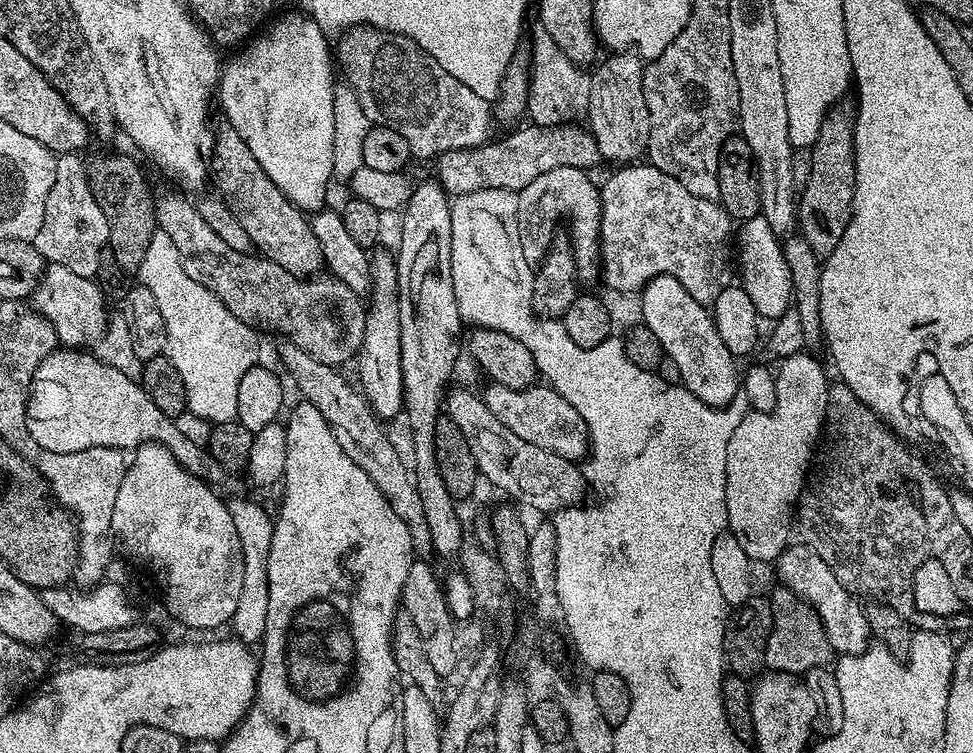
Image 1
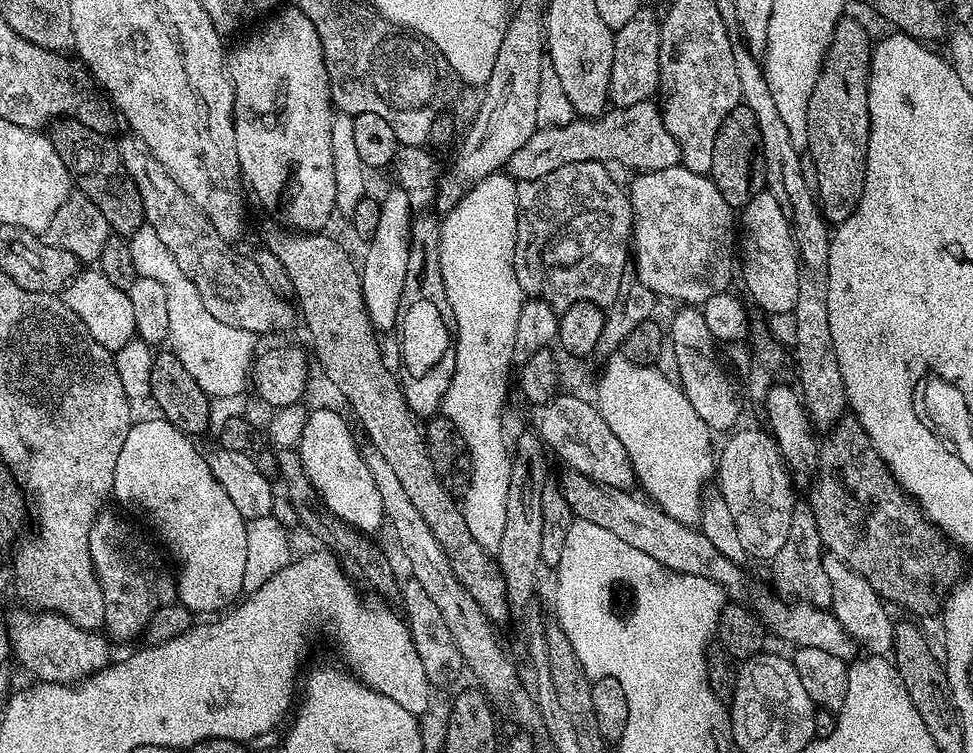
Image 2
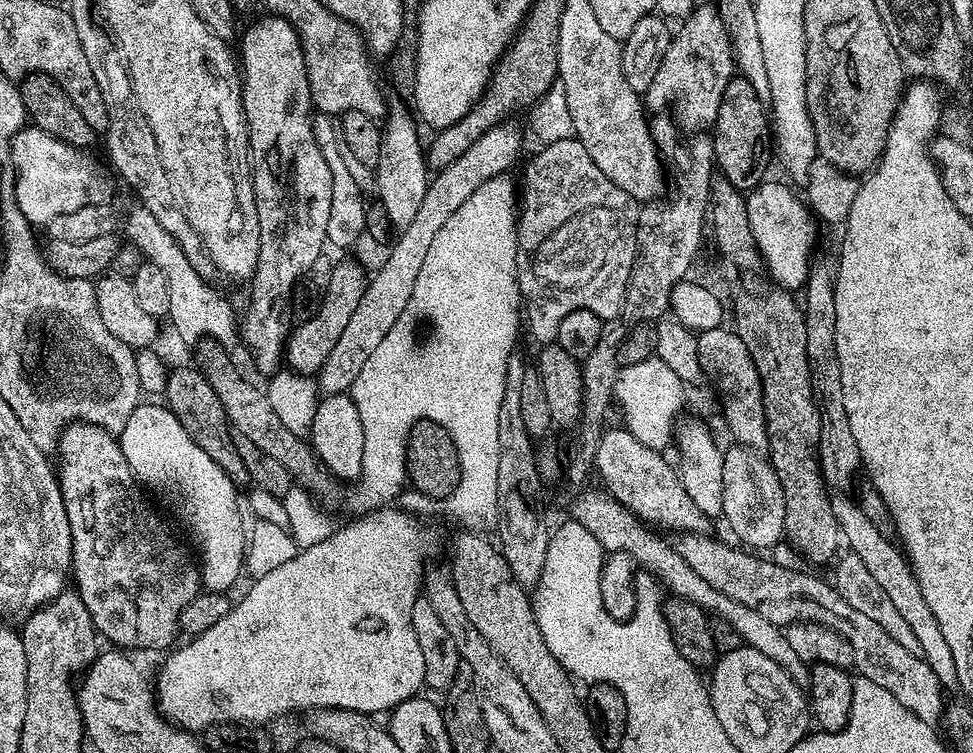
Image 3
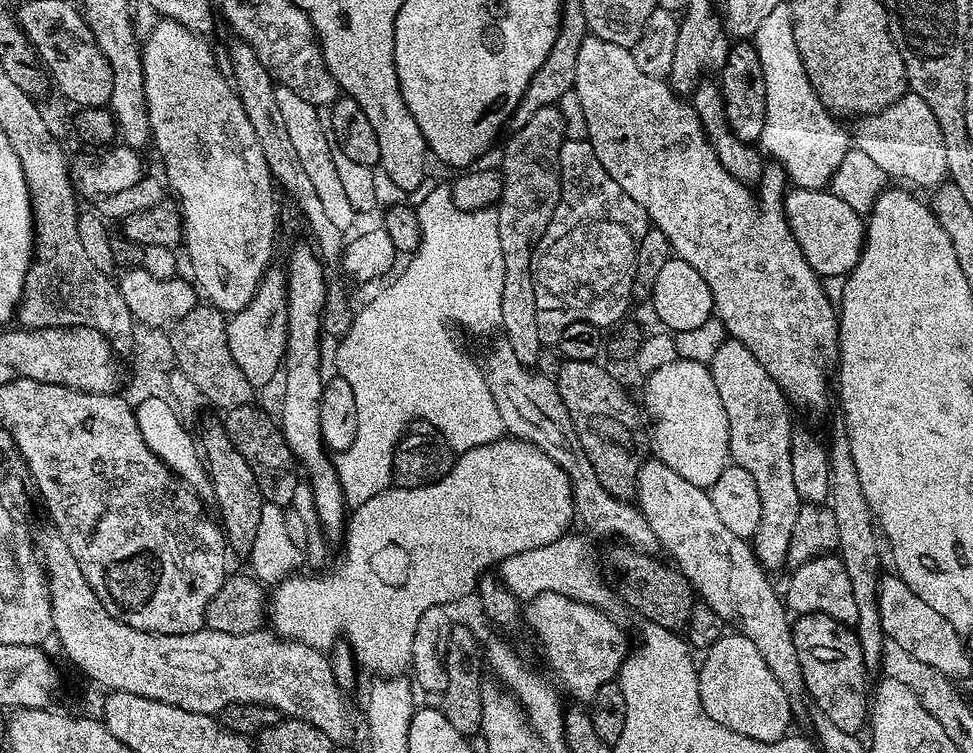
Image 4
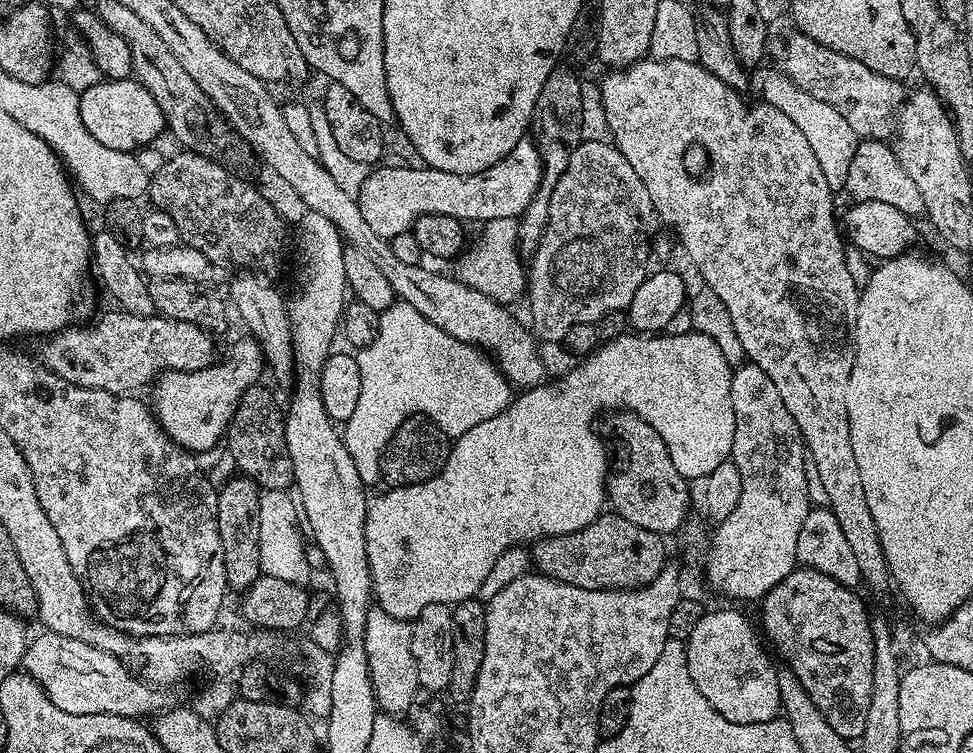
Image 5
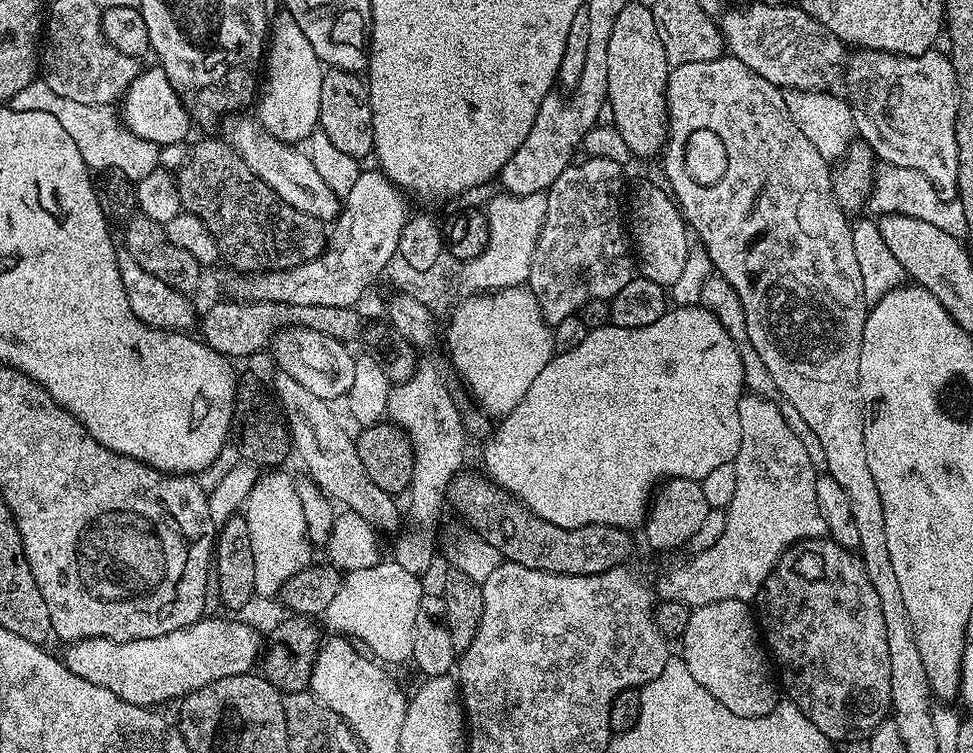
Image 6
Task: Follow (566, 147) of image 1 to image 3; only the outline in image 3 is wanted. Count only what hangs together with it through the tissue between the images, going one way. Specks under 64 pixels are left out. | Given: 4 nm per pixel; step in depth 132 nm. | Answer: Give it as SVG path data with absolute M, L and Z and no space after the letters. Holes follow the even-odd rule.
M697 3L692 13L683 17L681 24L684 25L677 32L675 29L671 33L658 74L654 74L654 82L650 82L642 99L652 114L663 113L668 108L667 104L676 103L675 119L679 127L688 133L715 124L722 94L726 94L726 86L736 72L736 59L732 56L728 31L715 3Z

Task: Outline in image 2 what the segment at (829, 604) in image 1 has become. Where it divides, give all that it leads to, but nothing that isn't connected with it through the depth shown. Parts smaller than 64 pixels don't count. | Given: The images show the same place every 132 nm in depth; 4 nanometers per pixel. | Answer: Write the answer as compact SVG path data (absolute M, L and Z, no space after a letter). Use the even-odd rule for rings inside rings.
M831 554L823 557L822 563L826 570L826 578L830 578L833 602L830 607L832 615L836 616L845 632L849 632L861 649L867 650L873 656L887 657L894 642L894 620L888 617L885 601L870 586L870 582L862 574L854 571L850 565Z

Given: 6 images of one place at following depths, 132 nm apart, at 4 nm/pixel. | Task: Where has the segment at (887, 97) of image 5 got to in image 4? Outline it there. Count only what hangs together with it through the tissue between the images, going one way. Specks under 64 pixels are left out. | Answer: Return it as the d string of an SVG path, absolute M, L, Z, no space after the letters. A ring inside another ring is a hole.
M905 91L890 106L855 121L854 144L871 157L884 170L888 178L896 182L909 180L920 188L935 190L945 183L948 176L946 142L942 142L942 130L938 130L938 118L922 98L914 91Z

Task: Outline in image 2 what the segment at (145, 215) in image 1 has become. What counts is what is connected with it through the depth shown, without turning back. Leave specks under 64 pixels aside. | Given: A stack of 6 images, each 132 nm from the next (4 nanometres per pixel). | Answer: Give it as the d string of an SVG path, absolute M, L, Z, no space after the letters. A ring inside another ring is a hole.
M56 118L52 129L47 129L48 140L54 146L58 158L66 166L72 183L83 196L90 195L112 221L115 228L122 232L138 230L146 222L144 219L144 207L142 198L138 194L138 186L134 186L134 178L126 174L126 166L122 166L120 149L117 141L112 136L103 136L90 126L82 126L75 118Z

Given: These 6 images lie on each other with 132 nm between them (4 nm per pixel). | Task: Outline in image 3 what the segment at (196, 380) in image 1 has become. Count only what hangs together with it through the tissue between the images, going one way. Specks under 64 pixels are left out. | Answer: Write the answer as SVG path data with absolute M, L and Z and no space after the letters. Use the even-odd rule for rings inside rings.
M139 206L128 216L128 236L132 239L132 244L141 252L143 259L147 263L158 266L162 274L166 274L166 282L170 282L170 310L167 319L172 320L176 327L176 332L184 340L203 341L207 338L212 342L225 342L224 340L237 339L238 336L238 316L232 313L232 308L211 288L211 283L206 282L205 277L190 266L190 258L182 254L182 246L170 236L165 229L150 214L150 210Z

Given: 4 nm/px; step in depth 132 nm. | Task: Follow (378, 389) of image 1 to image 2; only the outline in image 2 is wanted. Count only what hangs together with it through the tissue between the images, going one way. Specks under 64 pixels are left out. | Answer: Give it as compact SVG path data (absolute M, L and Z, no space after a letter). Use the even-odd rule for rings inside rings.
M392 186L379 201L377 222L372 239L367 241L364 264L359 265L362 298L377 333L391 333L396 327L398 302L402 298L402 282L406 282L406 262L410 262L410 238L412 237L413 197Z

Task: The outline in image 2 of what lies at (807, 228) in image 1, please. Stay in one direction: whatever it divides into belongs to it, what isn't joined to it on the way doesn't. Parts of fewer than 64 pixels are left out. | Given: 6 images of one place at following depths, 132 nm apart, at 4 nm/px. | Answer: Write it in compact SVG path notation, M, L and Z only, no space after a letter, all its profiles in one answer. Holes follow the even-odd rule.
M841 19L834 30L834 38L832 44L828 48L828 53L824 59L822 70L818 74L818 82L814 82L814 94L810 94L810 106L808 107L808 147L806 152L812 156L816 163L817 182L815 191L818 193L818 203L820 211L824 214L824 219L829 225L835 226L840 224L846 218L850 218L856 213L858 202L862 198L862 190L864 189L864 179L866 178L866 150L868 149L868 139L870 138L870 130L872 123L870 122L870 106L868 105L868 71L872 68L872 49L874 47L873 37L868 37L868 32L856 20Z

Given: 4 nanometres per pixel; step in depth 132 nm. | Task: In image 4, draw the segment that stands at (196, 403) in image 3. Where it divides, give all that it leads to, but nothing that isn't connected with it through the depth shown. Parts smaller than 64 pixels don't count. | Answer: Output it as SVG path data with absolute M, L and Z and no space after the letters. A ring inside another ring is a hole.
M223 423L208 424L204 428L204 444L202 440L202 456L206 461L211 491L216 491L216 504L224 515L222 527L227 547L238 555L247 557L254 546L254 537L258 535L258 522L265 504L262 491L259 490L258 479L246 462L238 448L230 440L230 435Z

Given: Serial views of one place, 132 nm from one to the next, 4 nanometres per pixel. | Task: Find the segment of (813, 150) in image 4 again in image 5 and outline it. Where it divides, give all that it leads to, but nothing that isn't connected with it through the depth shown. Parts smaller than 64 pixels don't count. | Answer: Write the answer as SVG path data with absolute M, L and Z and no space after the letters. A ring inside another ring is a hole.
M776 70L773 76L765 78L762 100L763 103L782 110L782 114L786 114L786 118L790 118L790 122L794 122L794 126L798 126L798 130L802 130L806 142L810 142L810 150L814 150L814 158L818 158L818 166L822 166L826 186L830 186L834 190L843 189L858 143L858 138L854 134L854 130L850 130L846 118L842 118L842 114L838 114L838 110L834 110L834 106L826 106L826 102L818 102L818 98L814 98L798 86L794 86L794 82L780 70Z

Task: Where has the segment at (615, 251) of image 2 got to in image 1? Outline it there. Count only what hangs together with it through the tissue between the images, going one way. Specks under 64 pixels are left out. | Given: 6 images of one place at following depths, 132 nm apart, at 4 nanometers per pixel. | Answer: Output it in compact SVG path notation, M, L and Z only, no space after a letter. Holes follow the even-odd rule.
M558 166L538 174L530 186L526 186L517 195L518 238L522 242L522 254L529 262L540 262L548 252L556 227L563 216L572 219L570 239L576 270L581 281L592 280L601 275L600 267L600 188L591 180L589 173L574 166Z

